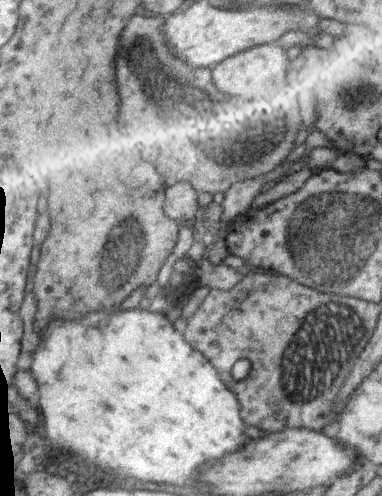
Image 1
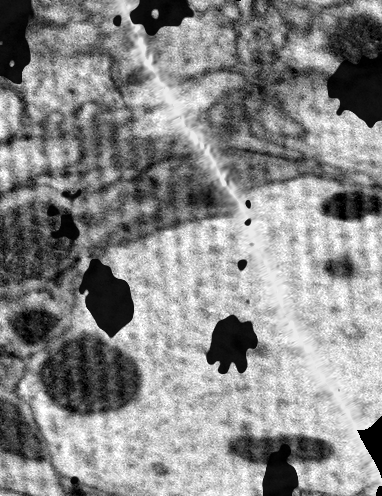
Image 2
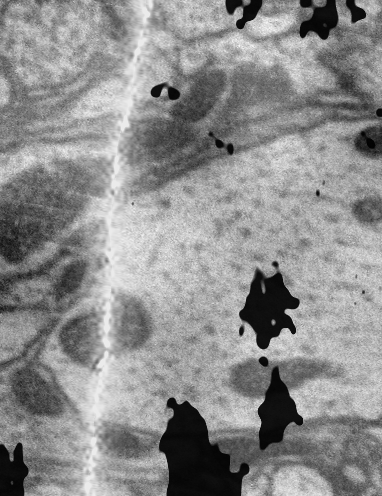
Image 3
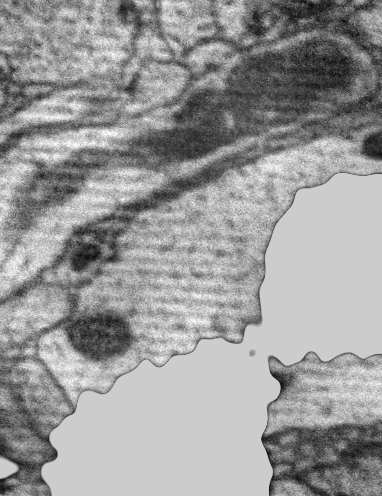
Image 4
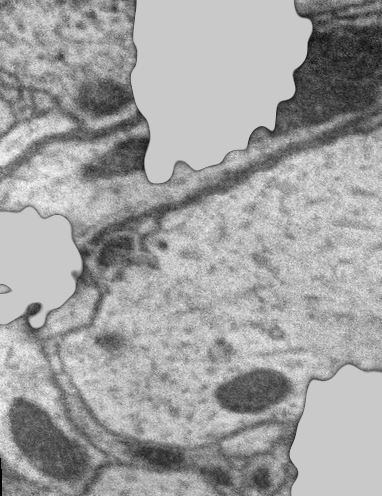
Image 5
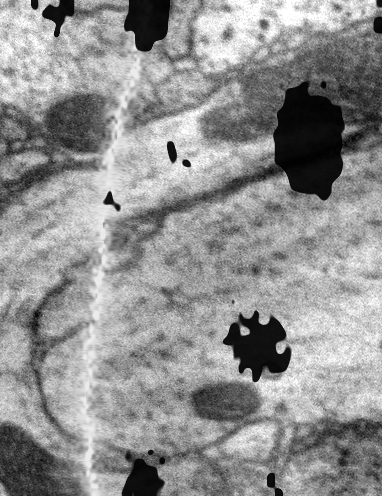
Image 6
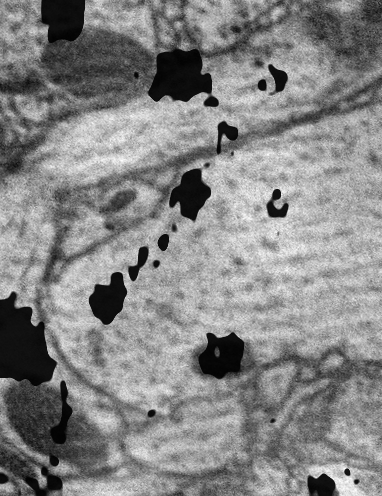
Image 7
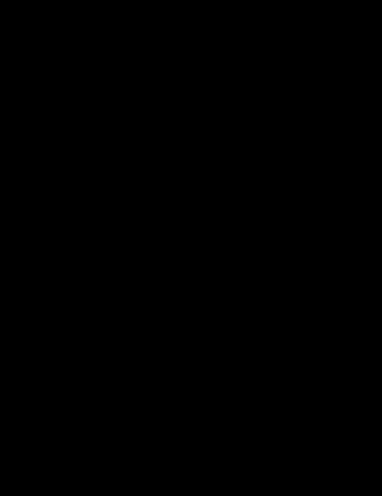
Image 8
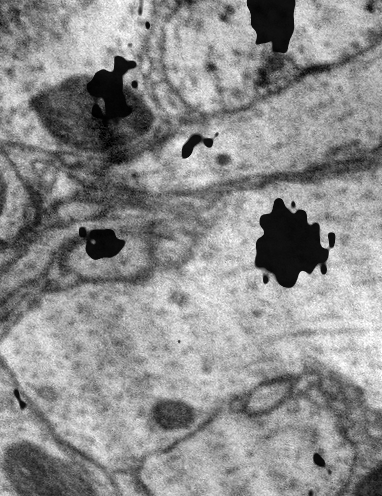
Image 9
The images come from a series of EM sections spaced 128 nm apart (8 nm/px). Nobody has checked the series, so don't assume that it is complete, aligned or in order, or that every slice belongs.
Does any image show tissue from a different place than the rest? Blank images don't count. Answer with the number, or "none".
1

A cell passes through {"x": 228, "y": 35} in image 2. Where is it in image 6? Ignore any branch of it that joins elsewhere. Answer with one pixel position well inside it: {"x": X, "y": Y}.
{"x": 177, "y": 5}

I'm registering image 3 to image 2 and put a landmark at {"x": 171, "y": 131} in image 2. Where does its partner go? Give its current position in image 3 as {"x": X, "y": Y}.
{"x": 170, "y": 68}

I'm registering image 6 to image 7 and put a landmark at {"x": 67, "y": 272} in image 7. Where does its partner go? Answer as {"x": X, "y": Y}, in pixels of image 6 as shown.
{"x": 61, "y": 335}

